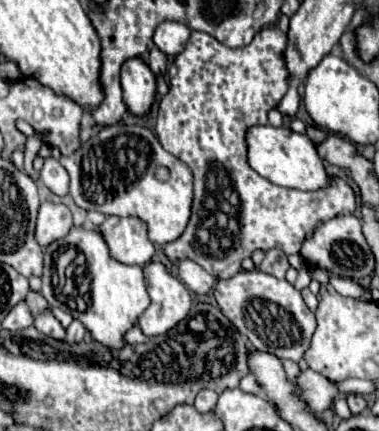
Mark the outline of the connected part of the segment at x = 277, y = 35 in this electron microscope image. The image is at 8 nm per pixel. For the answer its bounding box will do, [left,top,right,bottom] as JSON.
[155,26,357,278]

